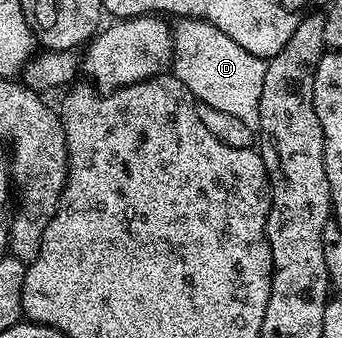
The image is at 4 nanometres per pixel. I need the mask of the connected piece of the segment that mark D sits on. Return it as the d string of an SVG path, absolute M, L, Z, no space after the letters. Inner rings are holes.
M178 18L172 29L174 77L184 83L201 105L220 108L220 112L228 112L244 120L248 128L257 131L260 127L260 98L264 92L267 59L252 56L252 52L240 48L232 36L220 32L220 28L200 18Z

